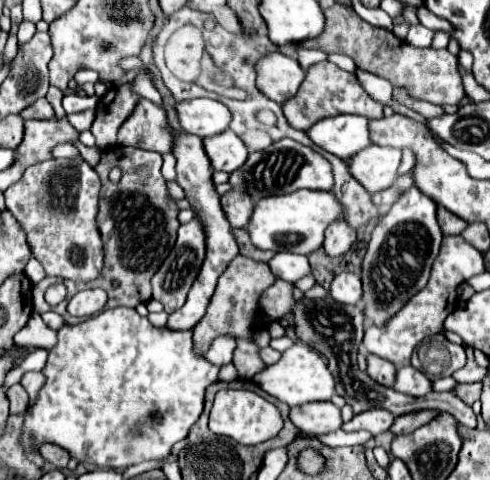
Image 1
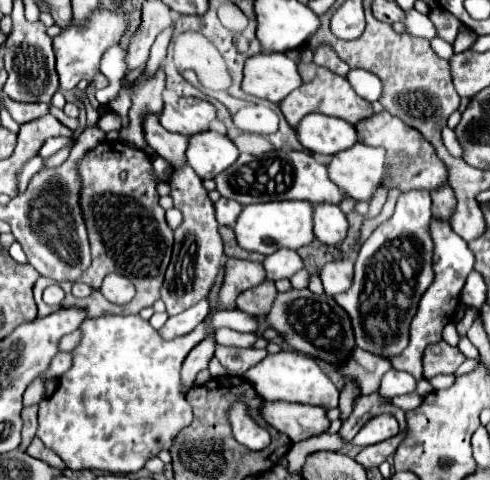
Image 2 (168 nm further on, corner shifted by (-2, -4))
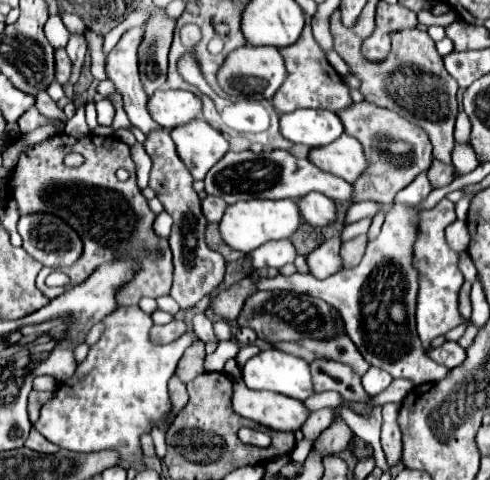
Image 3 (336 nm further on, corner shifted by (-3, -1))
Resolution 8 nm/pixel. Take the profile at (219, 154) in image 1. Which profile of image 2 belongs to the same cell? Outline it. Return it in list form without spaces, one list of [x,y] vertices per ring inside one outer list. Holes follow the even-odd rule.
[[[208,130],[190,138],[186,156],[188,164],[196,170],[196,174],[206,180],[230,168],[238,160],[240,152],[228,136]]]

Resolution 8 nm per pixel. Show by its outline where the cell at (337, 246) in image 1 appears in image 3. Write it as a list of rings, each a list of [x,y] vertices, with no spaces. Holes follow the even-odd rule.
[[[307,193],[297,199],[301,217],[313,227],[325,227],[335,221],[335,203],[321,193]]]

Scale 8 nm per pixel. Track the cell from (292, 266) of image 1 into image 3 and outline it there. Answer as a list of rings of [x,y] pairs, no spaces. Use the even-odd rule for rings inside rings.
[[[289,239],[285,241],[269,241],[261,247],[257,247],[253,253],[251,253],[251,259],[253,259],[253,267],[259,269],[259,267],[283,267],[285,263],[293,263],[295,259],[295,247]]]

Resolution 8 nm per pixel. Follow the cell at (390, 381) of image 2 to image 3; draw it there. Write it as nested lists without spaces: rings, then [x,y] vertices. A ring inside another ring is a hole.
[[[369,367],[369,371],[361,377],[363,381],[363,389],[369,393],[369,395],[379,395],[381,391],[385,391],[389,387],[389,383],[393,381],[389,373],[385,373],[383,369],[377,369],[377,367]]]

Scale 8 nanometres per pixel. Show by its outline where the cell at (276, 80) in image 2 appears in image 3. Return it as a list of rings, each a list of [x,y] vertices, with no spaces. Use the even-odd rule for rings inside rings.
[[[243,45],[235,51],[231,51],[223,65],[217,71],[217,83],[219,87],[233,99],[251,99],[251,101],[263,101],[271,99],[275,91],[285,81],[287,71],[283,65],[283,57],[275,47],[251,47]]]

